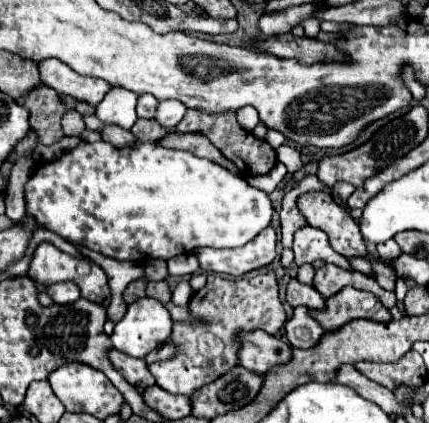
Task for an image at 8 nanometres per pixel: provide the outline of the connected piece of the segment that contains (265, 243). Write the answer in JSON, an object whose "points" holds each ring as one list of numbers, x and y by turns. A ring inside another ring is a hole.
{"points":[[273,227,263,229,255,239,239,249,193,249,193,255,199,259,203,271,227,273,227,275,245,275,253,269,265,267,275,259,275,231]]}

